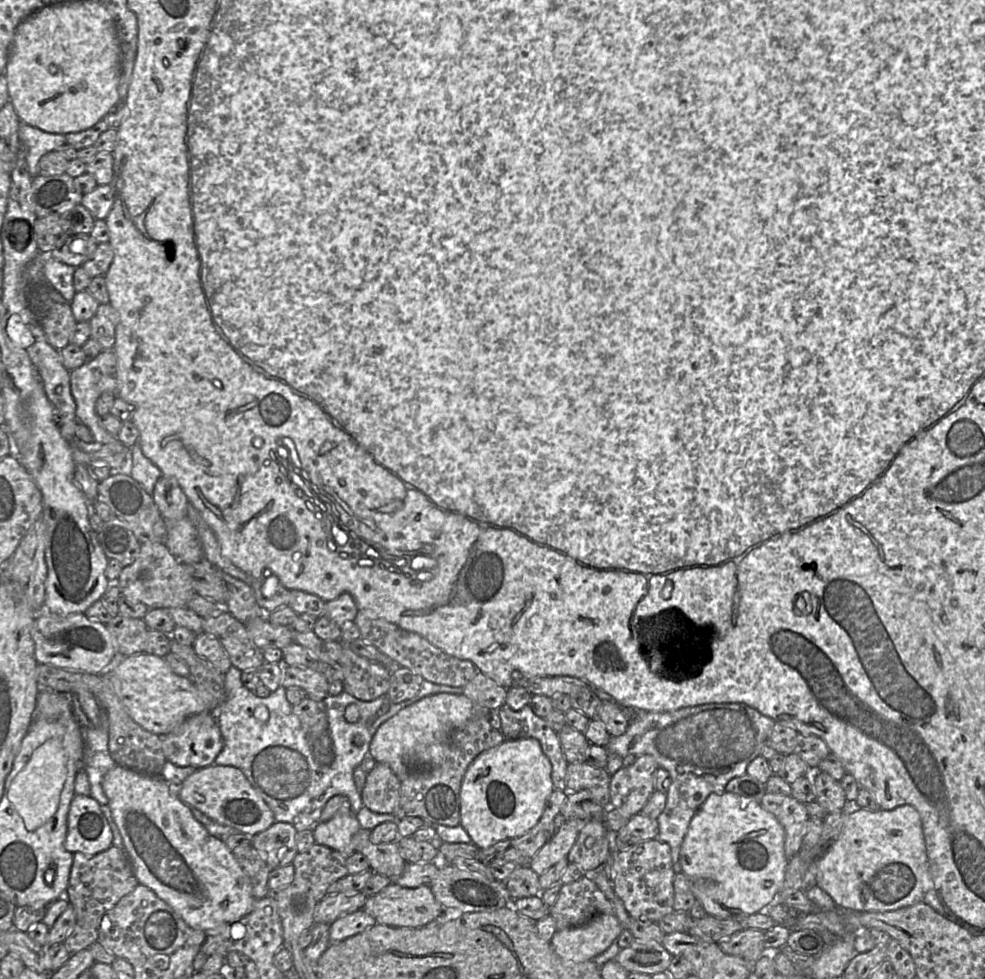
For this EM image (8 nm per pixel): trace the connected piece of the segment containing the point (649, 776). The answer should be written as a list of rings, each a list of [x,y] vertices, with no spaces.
[[[648,754],[636,757],[630,766],[617,770],[610,778],[610,807],[624,818],[638,814],[655,790],[656,760]]]

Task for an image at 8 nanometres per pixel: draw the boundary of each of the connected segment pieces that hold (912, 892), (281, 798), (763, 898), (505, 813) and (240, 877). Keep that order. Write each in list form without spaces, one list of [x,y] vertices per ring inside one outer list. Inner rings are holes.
[[[849,805],[845,818],[843,829],[839,837],[830,845],[830,847],[816,861],[817,866],[817,886],[824,890],[834,900],[837,907],[853,909],[866,912],[888,912],[903,907],[912,906],[923,901],[925,893],[931,888],[931,877],[929,863],[926,854],[926,845],[922,829],[922,820],[918,811],[911,805],[901,805],[891,810],[868,810],[866,808],[854,807]]]
[[[233,665],[229,668],[225,674],[226,698],[221,705],[213,709],[213,716],[223,739],[222,750],[213,765],[234,766],[240,769],[258,795],[270,807],[275,821],[290,823],[297,831],[313,829],[324,806],[335,795],[347,797],[351,811],[355,815],[364,807],[353,779],[353,772],[368,756],[371,740],[384,722],[426,696],[437,693],[463,694],[463,687],[439,685],[424,680],[414,697],[401,703],[390,704],[389,711],[376,717],[372,725],[368,725],[368,719],[376,715],[386,702],[387,694],[372,701],[361,701],[346,691],[337,696],[328,695],[323,703],[333,742],[334,760],[330,765],[321,765],[315,760],[307,733],[293,712],[293,705],[286,697],[286,688],[279,686],[268,697],[261,698],[243,685],[241,673],[242,671]],[[350,704],[355,704],[359,709],[359,720],[355,723],[347,722],[344,717],[345,708]],[[259,705],[265,706],[269,711],[269,720],[266,723],[257,720],[254,715]],[[357,735],[362,737],[361,746],[353,742]]]
[[[723,792],[721,794],[711,793],[708,795],[689,823],[687,832],[681,844],[679,855],[679,863],[682,873],[689,879],[692,893],[695,899],[702,904],[706,914],[718,919],[744,918],[758,913],[762,908],[768,906],[783,884],[785,869],[789,861],[784,853],[784,840],[784,828],[774,815],[762,808],[760,803],[747,800],[737,794],[728,792]]]
[[[535,738],[505,739],[498,746],[479,754],[468,766],[460,788],[460,825],[480,849],[518,838],[538,823],[553,790],[552,764],[539,741]]]
[[[117,764],[105,773],[102,789],[133,872],[139,884],[155,892],[194,929],[207,932],[220,925],[238,922],[251,912],[256,901],[251,881],[221,839],[211,835],[193,817],[190,807],[180,800],[175,788],[162,776],[143,774]]]

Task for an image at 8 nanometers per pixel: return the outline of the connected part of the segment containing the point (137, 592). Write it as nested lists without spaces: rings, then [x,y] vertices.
[[[145,542],[140,545],[139,553],[132,564],[123,567],[116,584],[121,597],[132,602],[141,602],[150,608],[180,608],[187,607],[195,594],[187,564],[179,562],[162,543]]]

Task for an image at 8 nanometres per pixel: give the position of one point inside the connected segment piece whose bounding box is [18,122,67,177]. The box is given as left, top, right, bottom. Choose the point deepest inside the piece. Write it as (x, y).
(36, 142)

